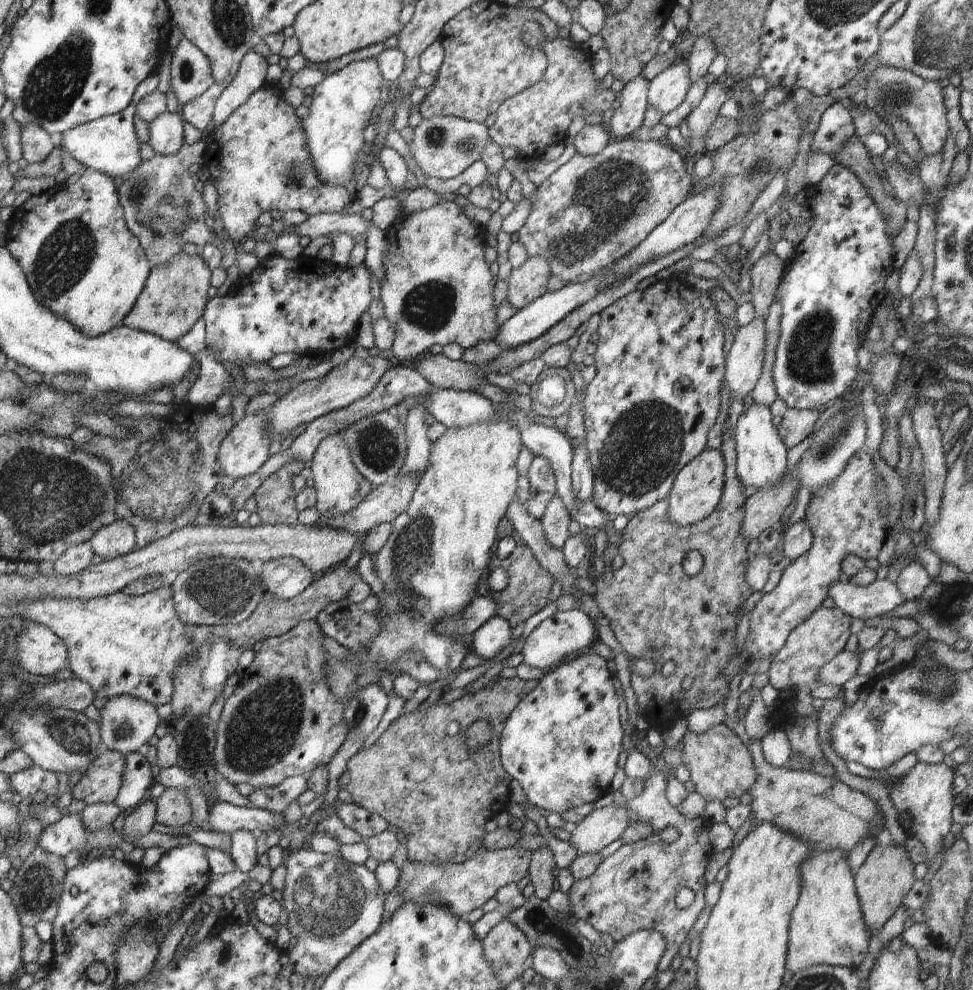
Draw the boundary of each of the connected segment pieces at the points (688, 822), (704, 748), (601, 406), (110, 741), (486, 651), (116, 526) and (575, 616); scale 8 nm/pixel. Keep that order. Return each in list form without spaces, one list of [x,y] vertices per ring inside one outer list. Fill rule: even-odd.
[[[667,769],[663,772],[656,770],[655,774],[650,775],[644,780],[645,790],[640,796],[636,796],[634,799],[627,800],[620,791],[614,793],[613,804],[620,806],[627,813],[630,824],[641,823],[651,827],[653,832],[650,836],[634,843],[622,845],[612,856],[608,856],[608,858],[600,862],[598,869],[592,876],[580,881],[574,881],[570,891],[566,893],[570,896],[572,908],[570,916],[572,920],[586,920],[587,923],[594,927],[596,932],[609,934],[616,943],[620,943],[630,934],[641,929],[653,929],[660,932],[667,943],[667,950],[662,956],[657,973],[670,970],[672,961],[679,952],[680,946],[686,940],[692,926],[696,924],[702,910],[707,906],[705,891],[708,884],[705,880],[705,873],[707,865],[714,854],[712,844],[709,840],[709,820],[706,817],[696,819],[685,818],[668,801],[666,796],[668,784],[667,772]],[[667,825],[673,825],[679,830],[678,840],[670,845],[662,842],[659,835],[662,826]],[[682,888],[692,890],[696,895],[696,900],[694,900],[689,908],[680,910],[675,904],[675,898]]]
[[[724,723],[701,734],[687,731],[680,748],[683,753],[682,764],[691,773],[691,781],[696,787],[695,792],[706,802],[712,800],[722,802],[729,797],[740,799],[757,781],[757,773],[749,749]]]
[[[676,276],[663,280],[651,280],[640,286],[635,292],[629,293],[605,310],[602,310],[598,328],[599,342],[596,344],[598,350],[594,354],[596,376],[584,390],[586,397],[583,400],[583,406],[587,431],[584,446],[588,450],[589,464],[595,479],[593,498],[591,500],[604,513],[617,517],[620,515],[627,516],[648,509],[660,500],[667,499],[680,470],[683,470],[688,462],[691,462],[706,449],[707,437],[716,424],[720,412],[720,392],[723,389],[723,377],[725,374],[725,339],[723,327],[719,326],[718,316],[719,312],[713,304],[708,291],[699,292],[692,288],[683,278],[677,278]]]
[[[127,695],[110,698],[100,709],[100,716],[98,726],[101,731],[102,746],[124,756],[143,751],[142,747],[156,736],[156,729],[161,721],[156,706]]]
[[[494,616],[472,636],[468,636],[468,642],[474,650],[472,654],[493,659],[508,648],[514,642],[514,638],[512,638],[512,628],[508,620]]]
[[[119,519],[117,522],[104,526],[90,540],[94,553],[110,561],[137,550],[136,532],[128,521]]]
[[[583,610],[557,611],[551,618],[544,620],[526,639],[521,652],[524,663],[542,671],[556,669],[573,656],[591,651],[598,642],[598,624]]]

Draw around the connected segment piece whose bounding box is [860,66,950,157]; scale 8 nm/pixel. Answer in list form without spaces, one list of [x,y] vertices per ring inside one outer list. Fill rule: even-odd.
[[[878,66],[861,92],[860,99],[864,105],[876,112],[882,119],[886,115],[894,115],[904,119],[919,142],[921,152],[926,156],[935,156],[943,152],[950,128],[946,118],[941,88],[936,81],[930,81],[912,72],[898,68]]]

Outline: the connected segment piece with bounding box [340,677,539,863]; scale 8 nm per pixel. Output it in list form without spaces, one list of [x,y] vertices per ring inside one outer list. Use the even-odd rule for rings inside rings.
[[[497,677],[478,693],[466,694],[450,704],[440,704],[439,696],[435,695],[414,712],[394,720],[371,748],[362,749],[352,756],[340,778],[340,790],[350,792],[357,806],[402,829],[408,860],[422,863],[468,861],[483,846],[486,823],[503,811],[512,811],[510,783],[513,779],[500,761],[500,736],[514,708],[538,684],[539,681],[524,681],[519,677]],[[480,720],[490,724],[492,742],[482,752],[472,752],[465,745],[465,732]],[[450,724],[458,724],[458,734],[448,734]]]

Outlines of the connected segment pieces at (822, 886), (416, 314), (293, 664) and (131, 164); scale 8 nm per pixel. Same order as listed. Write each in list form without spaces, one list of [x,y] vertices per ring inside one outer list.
[[[835,849],[815,852],[800,868],[801,892],[793,909],[789,925],[789,942],[786,967],[793,973],[815,965],[858,968],[869,955],[871,934],[864,925],[860,902],[855,890],[855,881],[847,862],[846,853]]]
[[[443,200],[428,210],[414,212],[414,214],[406,214],[405,211],[403,211],[400,218],[385,231],[389,243],[389,250],[385,259],[386,275],[384,281],[381,283],[380,299],[382,300],[382,303],[384,303],[384,308],[386,309],[385,318],[390,322],[390,325],[396,332],[392,352],[399,361],[410,362],[417,356],[420,356],[420,354],[429,352],[430,348],[435,344],[444,347],[447,344],[456,343],[463,349],[467,349],[475,345],[480,346],[481,344],[487,344],[495,340],[497,331],[500,328],[496,324],[495,319],[497,312],[494,310],[492,304],[496,278],[492,276],[489,264],[485,260],[486,246],[482,236],[480,236],[480,231],[481,230],[464,215],[460,206],[457,206],[454,201],[449,202]]]
[[[305,621],[298,624],[293,630],[286,632],[286,634],[268,638],[263,642],[261,650],[256,653],[254,661],[251,666],[240,675],[240,685],[237,690],[226,700],[224,704],[224,710],[222,716],[220,716],[219,722],[214,727],[217,744],[215,745],[215,752],[213,755],[214,768],[217,773],[222,774],[223,778],[226,778],[227,782],[232,785],[238,785],[240,783],[248,783],[253,786],[254,789],[264,789],[274,786],[279,786],[284,780],[289,777],[302,777],[308,781],[311,773],[314,769],[320,765],[326,765],[331,761],[332,757],[347,740],[348,730],[343,720],[343,713],[345,712],[345,706],[351,699],[345,699],[340,701],[327,686],[327,664],[331,659],[325,652],[322,644],[322,637],[324,634],[314,621]]]
[[[156,73],[147,77],[137,87],[129,106],[120,113],[109,115],[90,123],[76,126],[76,128],[62,134],[61,147],[78,163],[88,169],[99,171],[112,179],[126,179],[143,162],[140,154],[141,143],[136,137],[134,116],[136,106],[144,96],[150,95],[158,88],[159,77]]]

